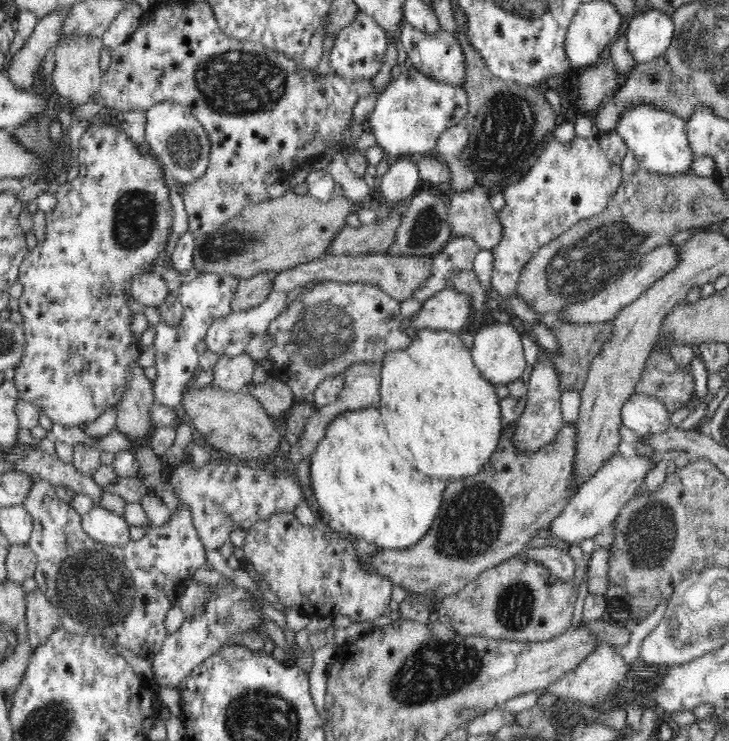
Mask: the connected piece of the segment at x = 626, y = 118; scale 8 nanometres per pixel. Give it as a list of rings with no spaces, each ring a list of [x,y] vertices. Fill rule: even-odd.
[[[639,101],[619,114],[615,126],[618,130],[616,133],[624,139],[628,150],[634,153],[642,168],[654,173],[665,173],[666,176],[693,172],[690,164],[694,160],[694,153],[687,142],[686,121],[670,109],[659,108],[656,104],[649,104],[649,101]]]

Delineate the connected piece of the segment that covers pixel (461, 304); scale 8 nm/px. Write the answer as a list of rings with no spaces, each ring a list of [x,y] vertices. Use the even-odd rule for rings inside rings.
[[[442,289],[428,298],[422,310],[411,318],[412,329],[418,332],[422,329],[434,329],[460,332],[467,329],[472,312],[472,299],[452,289]]]

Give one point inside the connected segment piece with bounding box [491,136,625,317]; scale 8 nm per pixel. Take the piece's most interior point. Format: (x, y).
(556, 193)

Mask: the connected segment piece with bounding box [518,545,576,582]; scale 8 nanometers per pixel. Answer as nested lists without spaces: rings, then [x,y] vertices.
[[[550,545],[530,547],[529,549],[526,547],[518,555],[542,563],[548,571],[552,572],[552,575],[559,579],[574,582],[573,578],[576,574],[574,560],[568,551],[561,549],[561,545],[556,547],[551,547]]]

